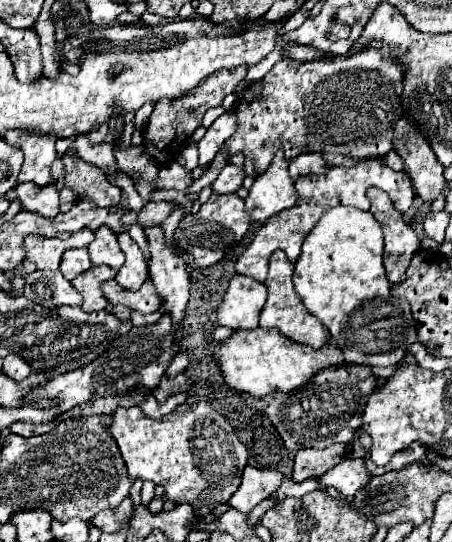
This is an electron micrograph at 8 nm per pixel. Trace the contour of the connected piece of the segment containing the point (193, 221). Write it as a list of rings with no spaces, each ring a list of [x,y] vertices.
[[[213,193],[209,197],[207,203],[201,205],[201,209],[197,213],[187,213],[177,231],[175,231],[175,239],[177,245],[181,249],[185,249],[187,253],[193,255],[193,263],[201,269],[217,263],[219,259],[223,259],[247,233],[249,229],[249,215],[243,211],[243,199],[237,193],[229,193],[229,195],[217,195]]]

